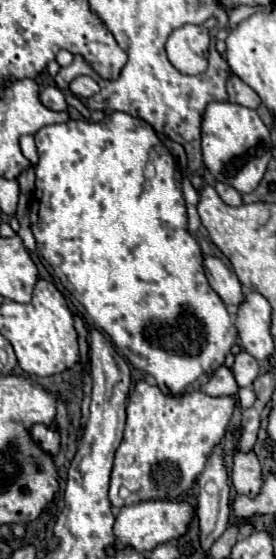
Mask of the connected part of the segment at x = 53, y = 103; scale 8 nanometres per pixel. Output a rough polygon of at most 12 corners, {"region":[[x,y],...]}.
{"region":[[56,86],[44,88],[40,100],[56,112],[66,110],[64,94]]}

